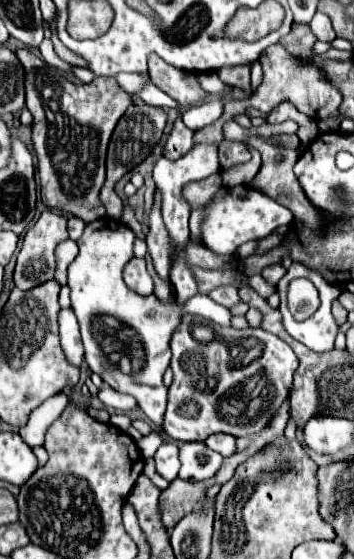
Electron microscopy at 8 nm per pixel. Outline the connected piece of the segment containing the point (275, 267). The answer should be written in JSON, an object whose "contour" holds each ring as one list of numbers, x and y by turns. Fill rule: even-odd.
{"contour":[[272,264,272,266,268,266,266,270,262,270,262,278,268,280,272,286,276,286,278,280,280,280,284,274,286,274,286,268,284,268,282,264]]}

